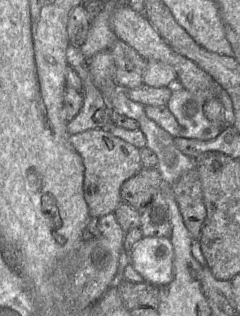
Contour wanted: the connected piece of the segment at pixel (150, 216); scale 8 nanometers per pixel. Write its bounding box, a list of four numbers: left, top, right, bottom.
[139,180,170,237]

